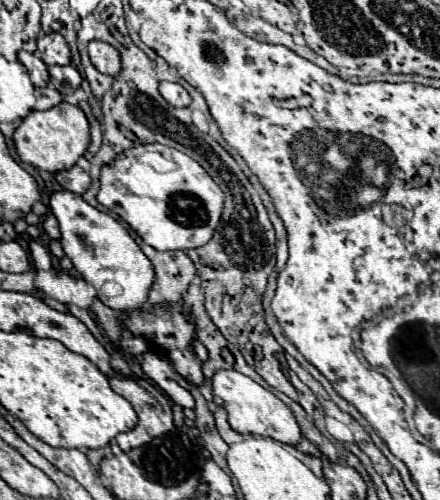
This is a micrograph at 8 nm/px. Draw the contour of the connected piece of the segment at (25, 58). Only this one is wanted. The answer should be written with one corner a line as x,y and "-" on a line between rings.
19,50
19,52
17,52
17,58
19,58
19,62
27,68
29,78
31,78
31,82
33,82
35,86
41,86
41,88
47,86
49,74
47,74
47,66
43,64
41,58
37,58
35,54
25,52
25,50

